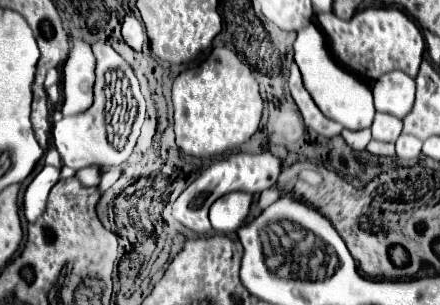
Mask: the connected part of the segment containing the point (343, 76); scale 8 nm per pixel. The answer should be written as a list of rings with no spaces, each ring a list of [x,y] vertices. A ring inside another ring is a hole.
[[[311,23],[305,29],[299,31],[297,41],[295,41],[295,63],[299,65],[299,71],[303,75],[303,85],[317,103],[317,107],[333,121],[341,123],[345,129],[359,131],[359,129],[369,129],[375,107],[373,107],[373,95],[371,89],[361,83],[353,73],[345,71],[339,67],[335,57],[329,51],[327,39],[321,33],[321,29]]]

